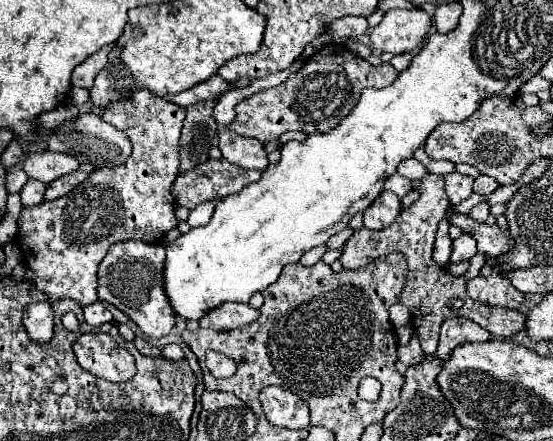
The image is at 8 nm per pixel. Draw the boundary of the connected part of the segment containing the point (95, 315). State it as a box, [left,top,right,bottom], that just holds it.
[83,303,113,327]

